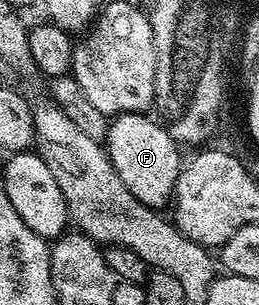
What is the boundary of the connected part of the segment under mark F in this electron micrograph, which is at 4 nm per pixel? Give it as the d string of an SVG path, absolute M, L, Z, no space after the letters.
M118 114L109 122L107 153L126 188L146 206L169 205L182 165L182 157L176 151L178 143L159 121L151 122L144 114Z

